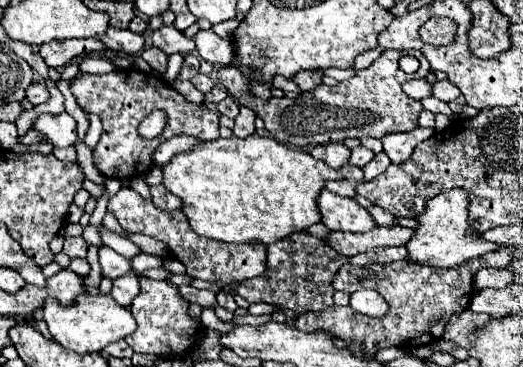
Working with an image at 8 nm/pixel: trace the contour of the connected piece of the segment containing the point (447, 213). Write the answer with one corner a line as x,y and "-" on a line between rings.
453,188
445,190
433,200
429,200
429,206
425,208
425,214
421,214
419,228
415,230
413,238
407,244
409,250
409,260
415,262
425,262
433,264
439,268
453,268
463,262
469,262
473,258
481,258
483,254
491,252
497,248
497,244
487,242
483,234
475,232
469,222
469,192
463,188

